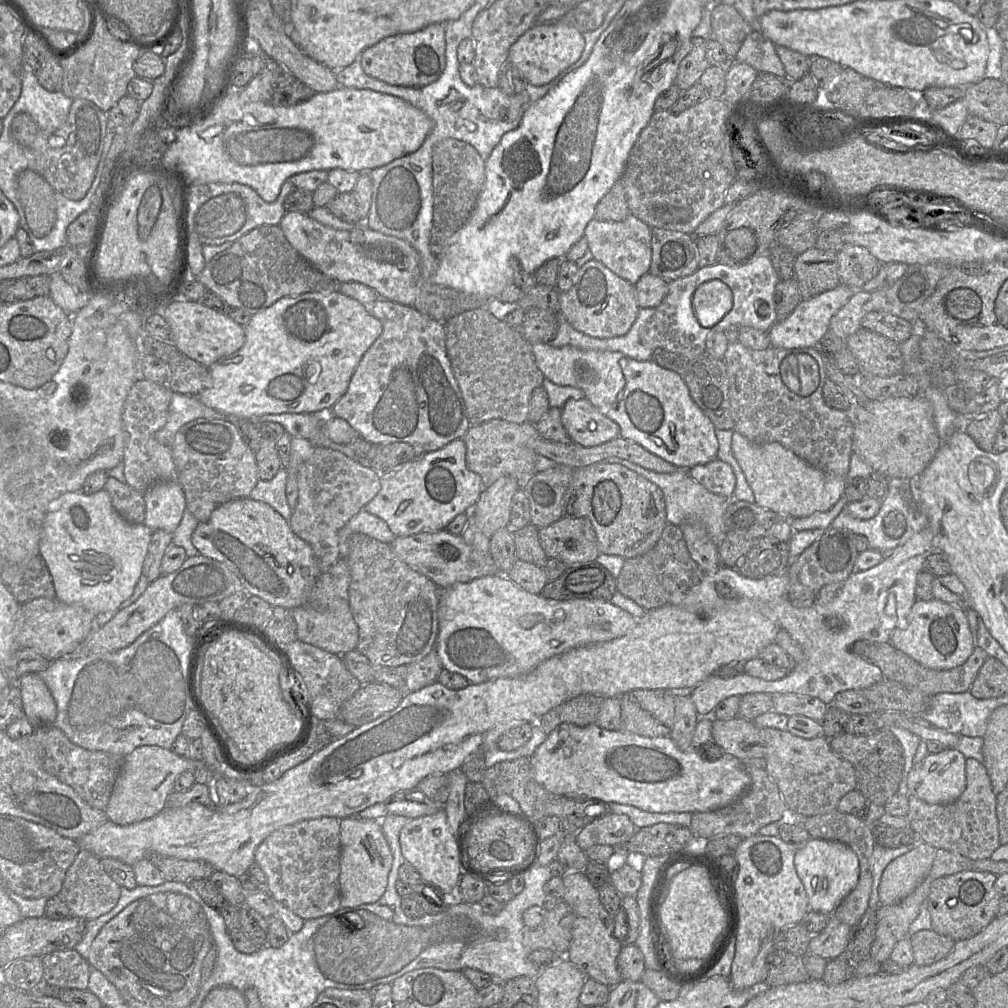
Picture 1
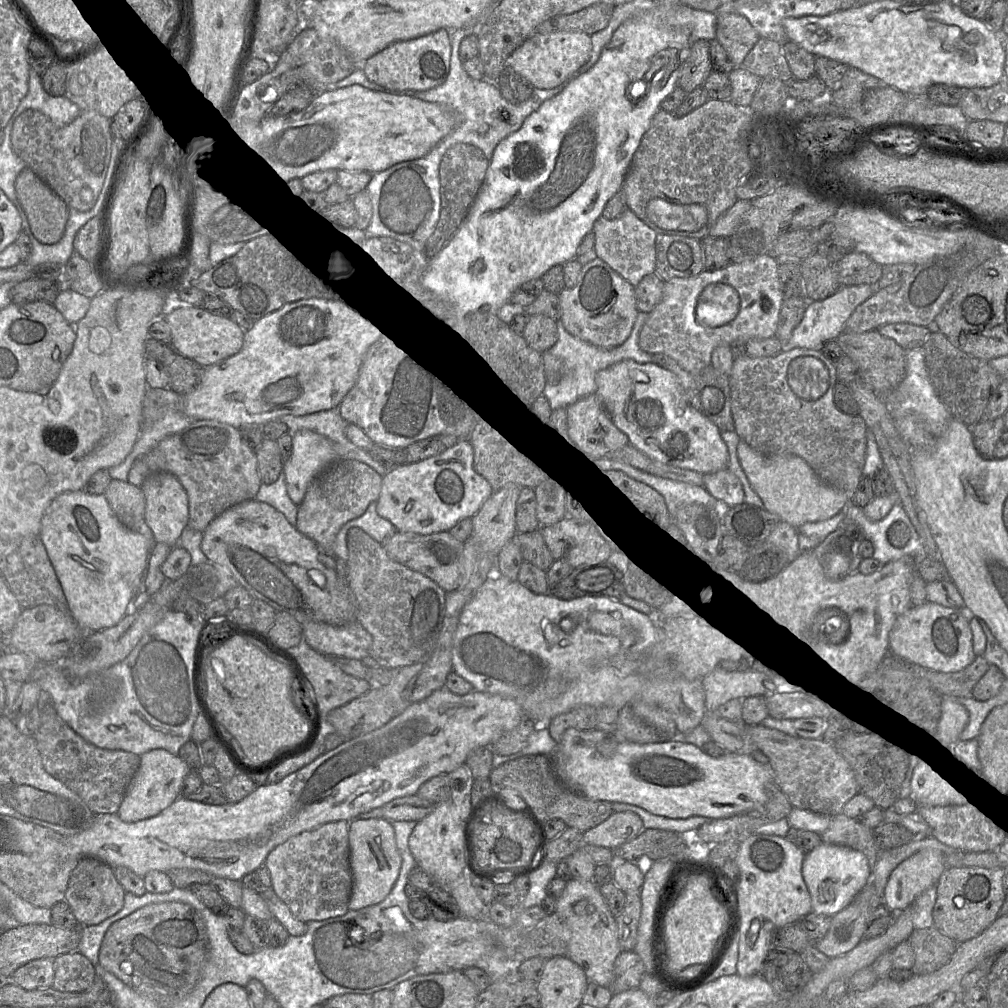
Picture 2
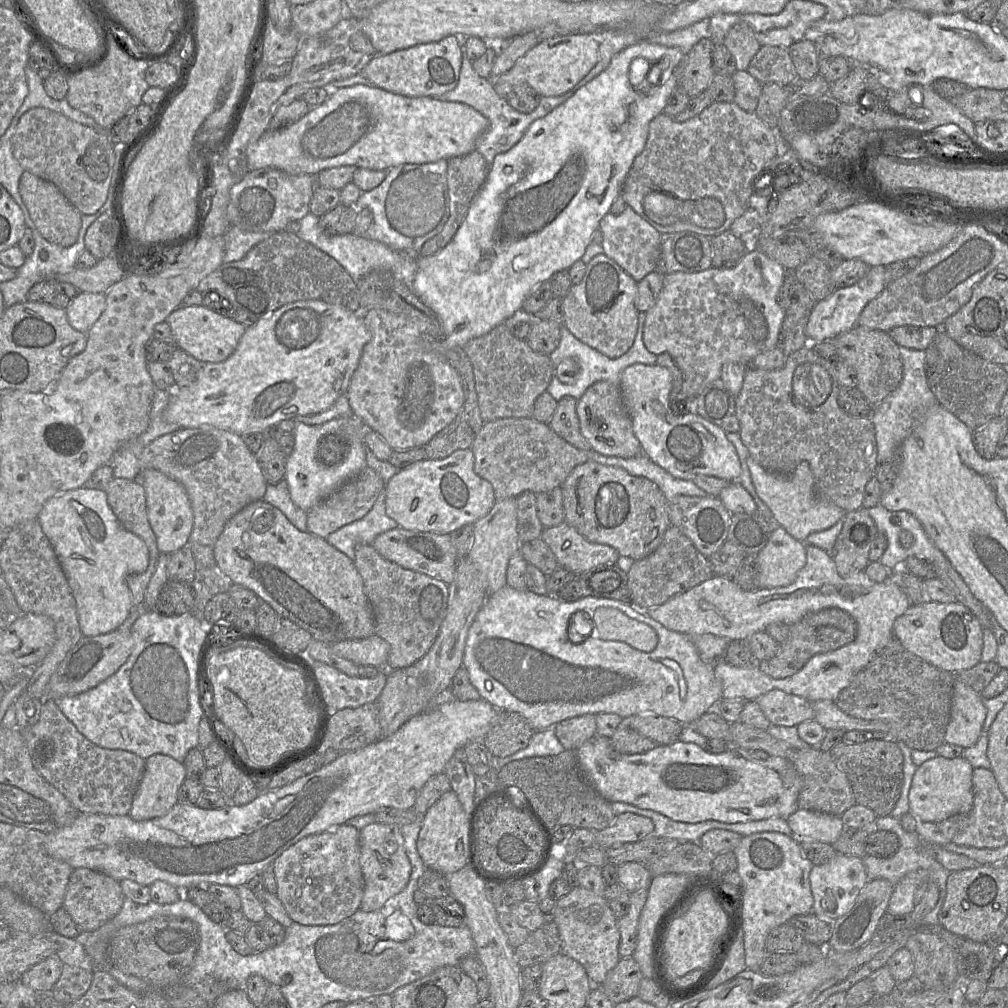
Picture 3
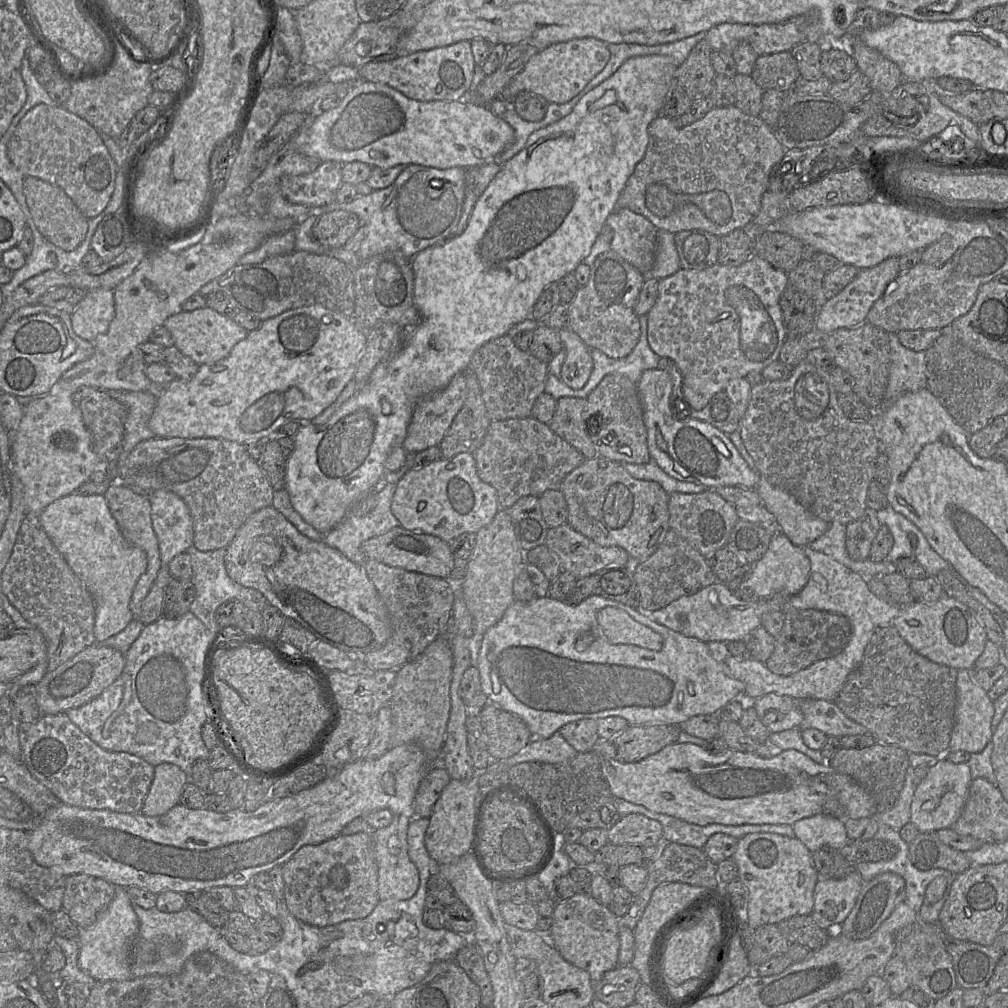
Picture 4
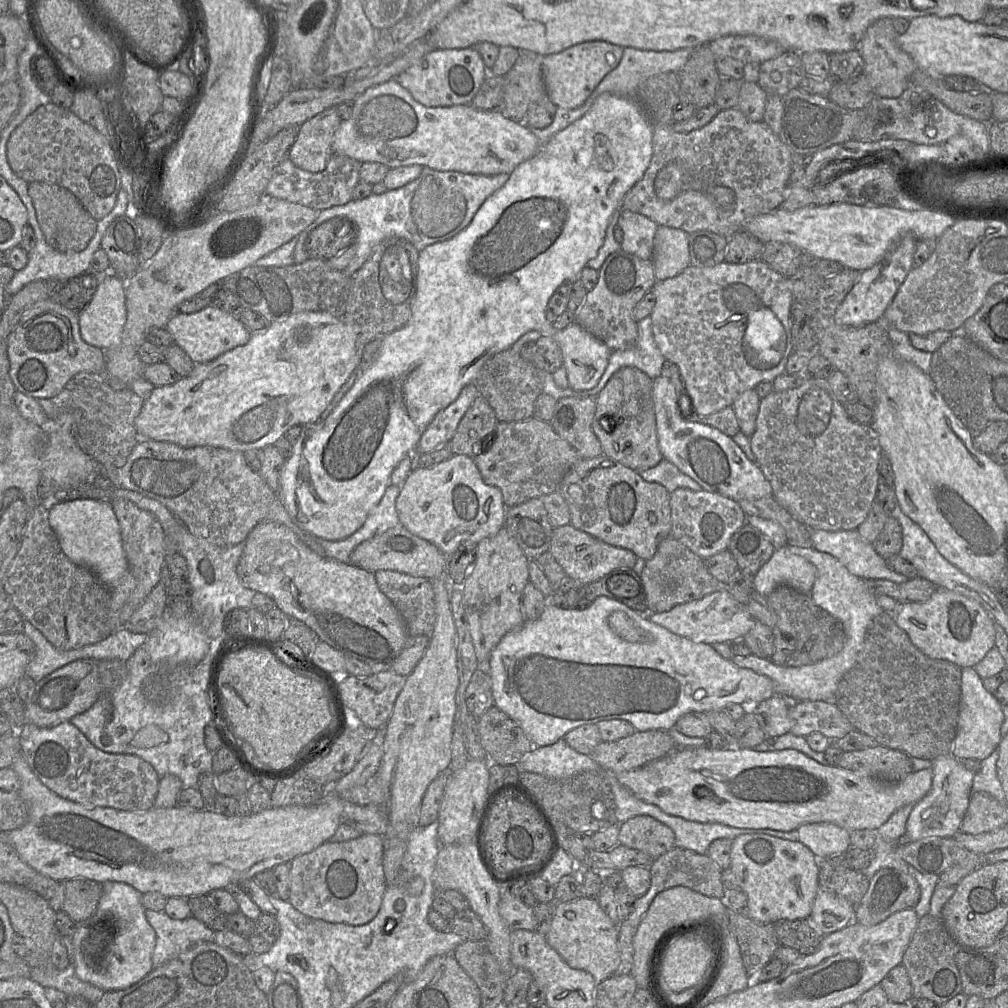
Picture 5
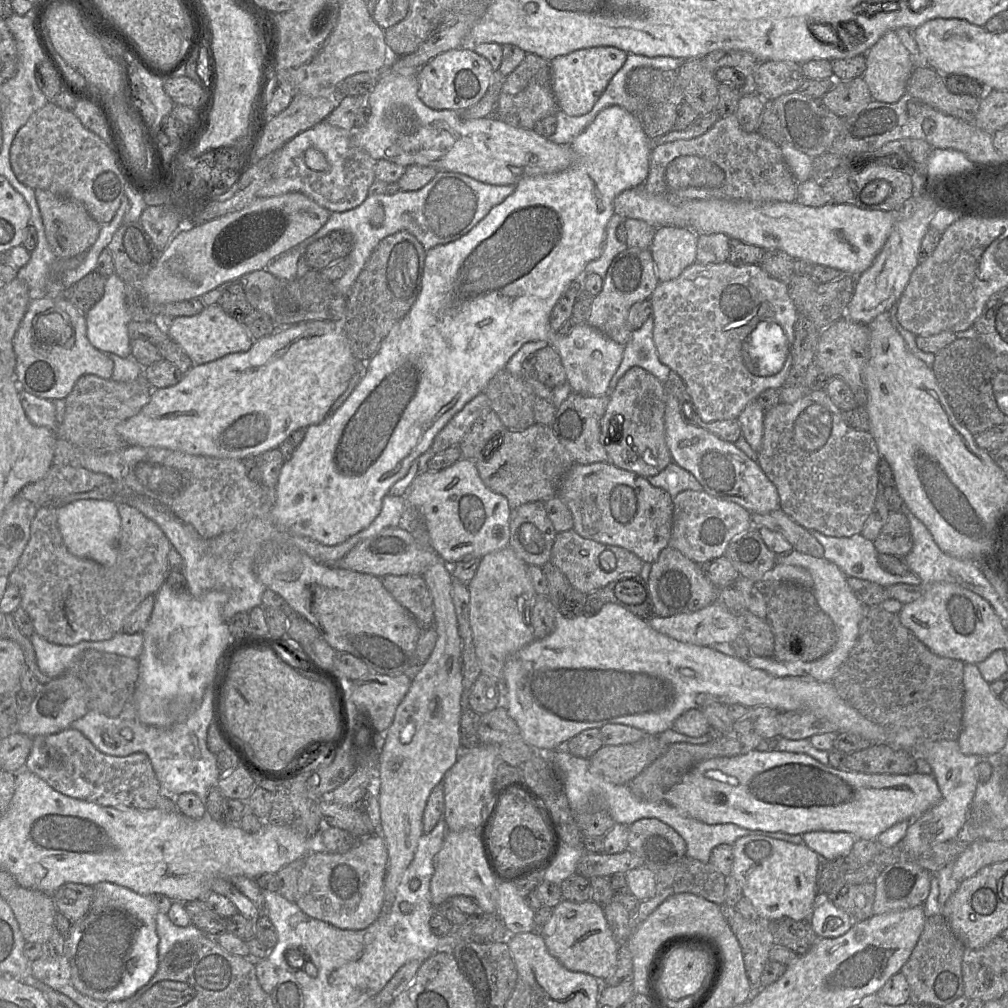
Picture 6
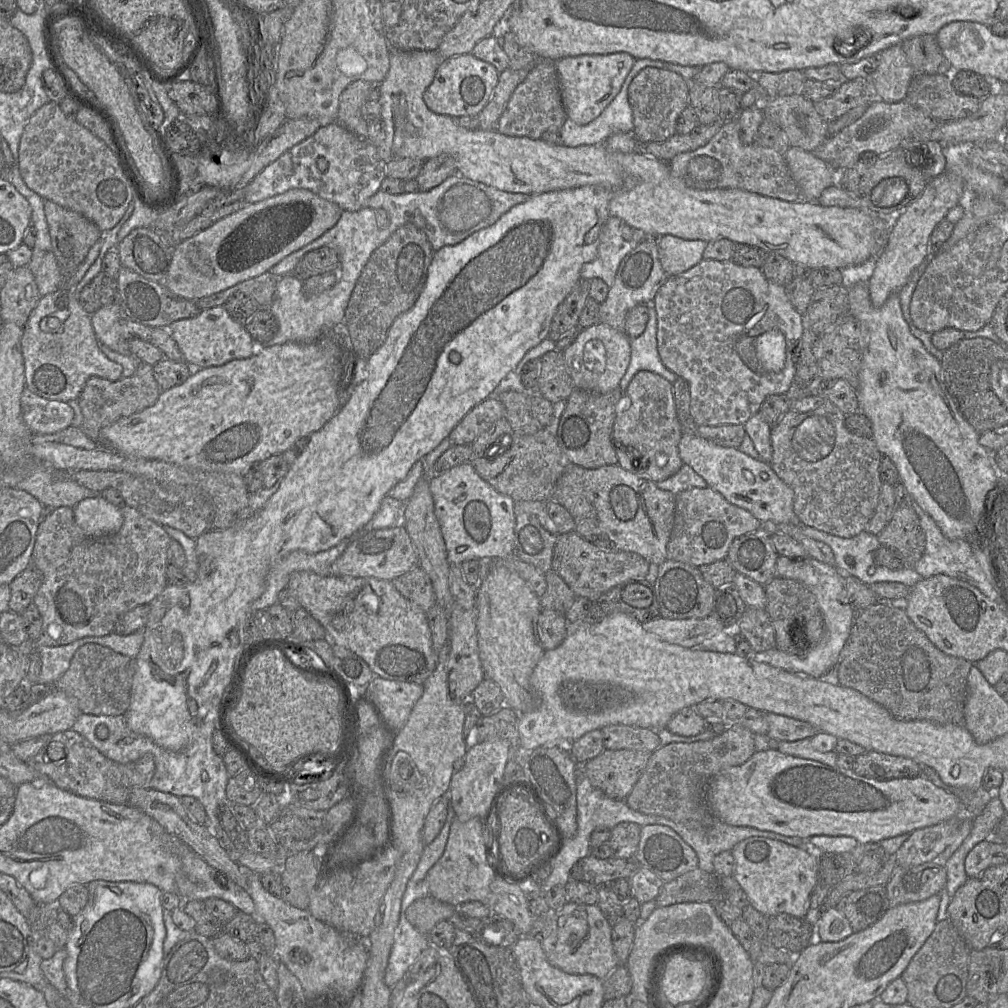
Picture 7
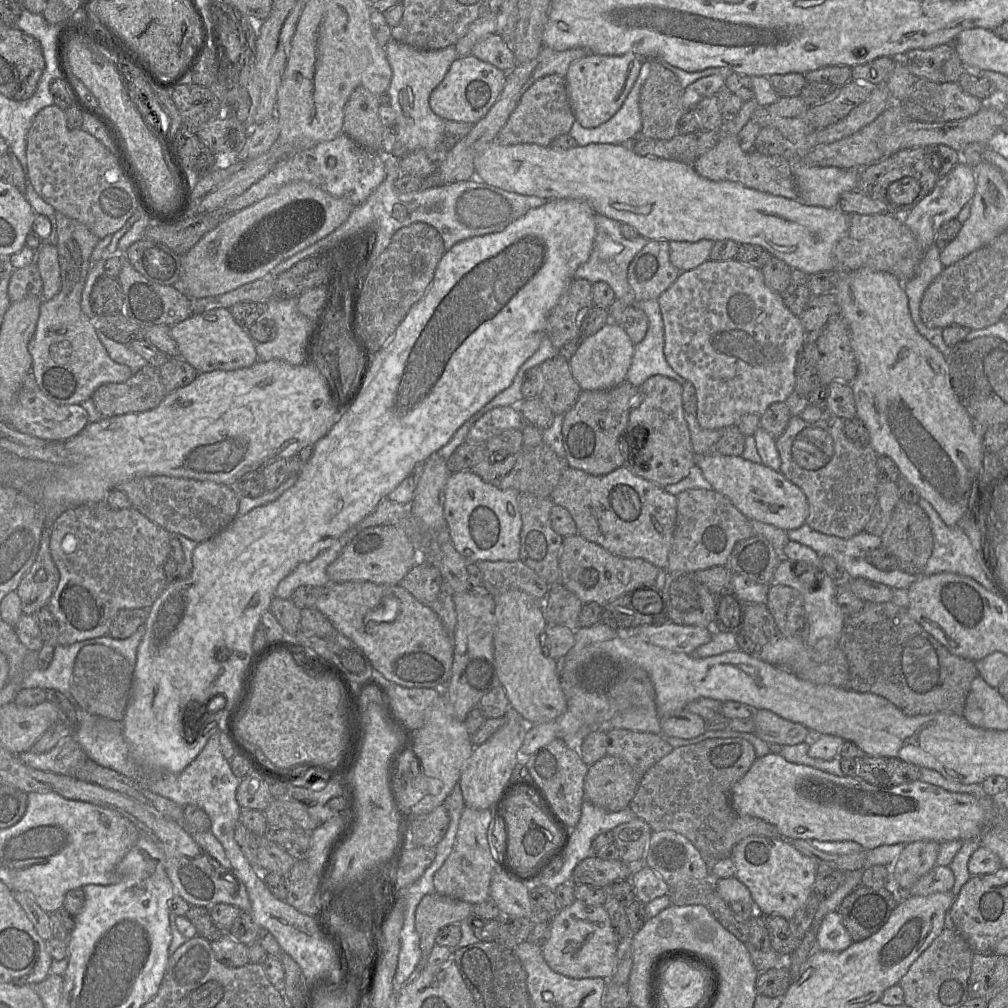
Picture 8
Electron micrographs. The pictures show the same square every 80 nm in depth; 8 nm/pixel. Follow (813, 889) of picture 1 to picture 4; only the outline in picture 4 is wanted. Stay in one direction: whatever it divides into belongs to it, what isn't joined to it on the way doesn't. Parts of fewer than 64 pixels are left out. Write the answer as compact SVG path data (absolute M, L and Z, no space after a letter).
M853 871L842 879L822 878L819 875L819 880L814 890L814 908L811 916L821 927L829 931L830 937L840 936L837 935L837 928L853 909L864 883L857 871Z

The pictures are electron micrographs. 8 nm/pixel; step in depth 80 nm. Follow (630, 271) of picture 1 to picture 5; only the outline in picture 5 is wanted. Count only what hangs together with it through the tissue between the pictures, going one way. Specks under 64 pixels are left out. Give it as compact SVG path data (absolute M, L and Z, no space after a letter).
M621 210L617 226L623 231L620 250L642 260L651 260L654 252L654 237L658 225L648 217L628 210Z

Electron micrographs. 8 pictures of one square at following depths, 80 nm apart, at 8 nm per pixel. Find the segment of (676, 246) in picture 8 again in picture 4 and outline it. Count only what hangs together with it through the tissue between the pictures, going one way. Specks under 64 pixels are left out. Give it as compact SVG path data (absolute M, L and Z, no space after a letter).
M658 230L654 264L648 276L661 280L673 275L680 269L674 234Z

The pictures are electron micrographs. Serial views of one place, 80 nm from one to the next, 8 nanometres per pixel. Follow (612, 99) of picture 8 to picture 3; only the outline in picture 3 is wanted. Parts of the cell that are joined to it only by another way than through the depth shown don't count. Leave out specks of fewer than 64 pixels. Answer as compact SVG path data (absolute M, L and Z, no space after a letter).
M567 34L546 39L523 57L505 74L493 80L498 95L505 98L513 86L527 84L541 96L559 96L571 90L599 60L599 43L592 34Z

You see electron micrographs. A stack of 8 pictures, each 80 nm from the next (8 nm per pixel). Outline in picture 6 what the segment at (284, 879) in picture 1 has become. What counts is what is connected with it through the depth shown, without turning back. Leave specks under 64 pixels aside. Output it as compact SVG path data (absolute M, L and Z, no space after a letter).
M370 834L343 853L312 849L298 877L295 903L308 916L346 930L363 930L383 912L388 854L380 834Z

